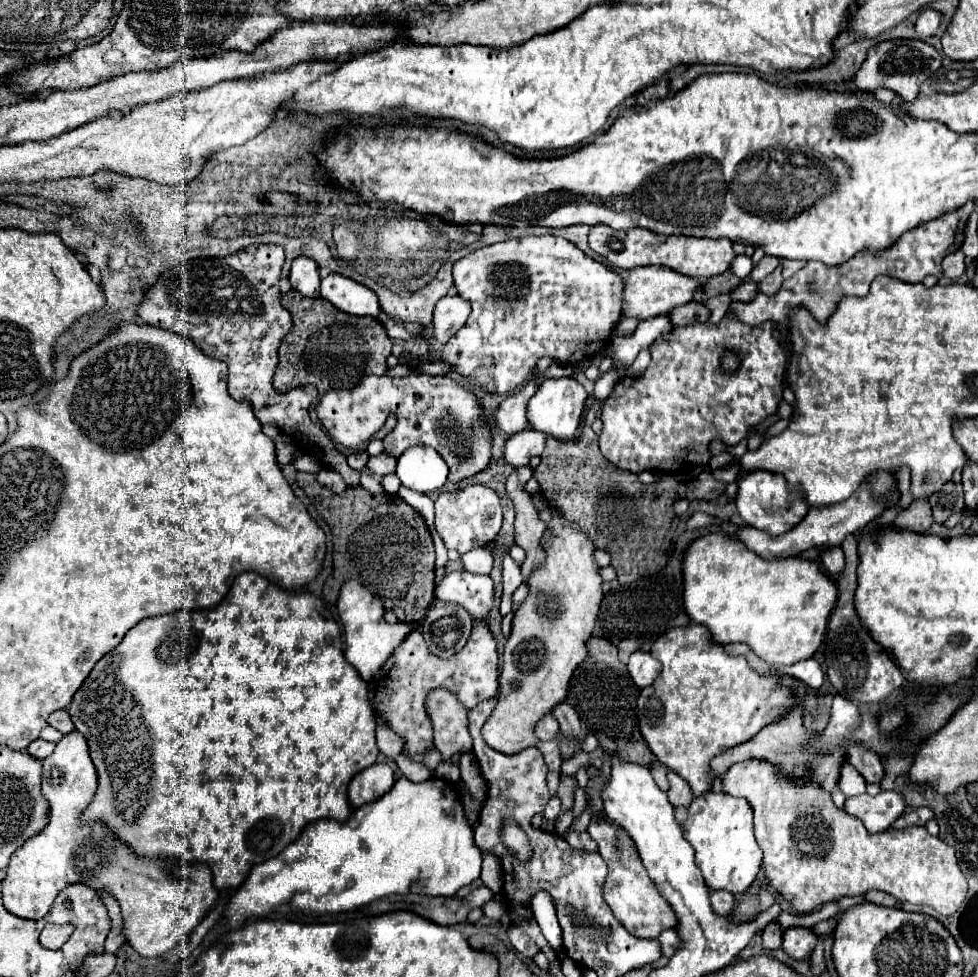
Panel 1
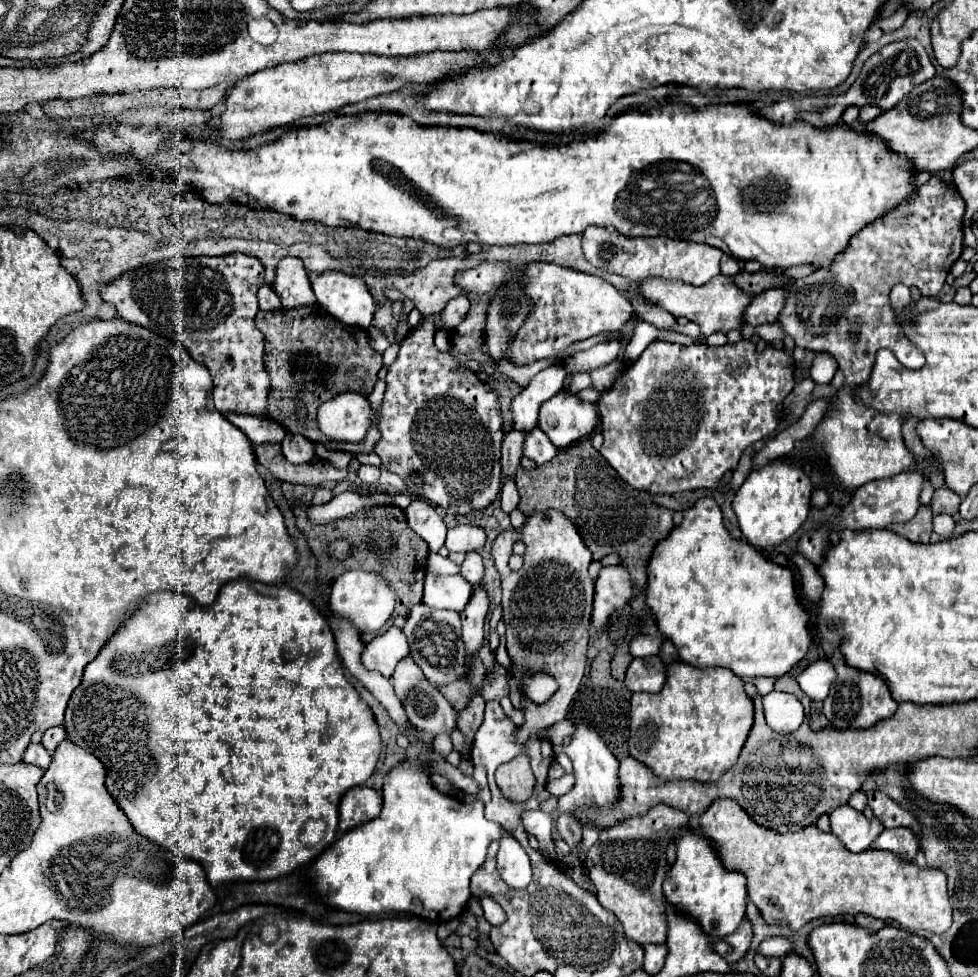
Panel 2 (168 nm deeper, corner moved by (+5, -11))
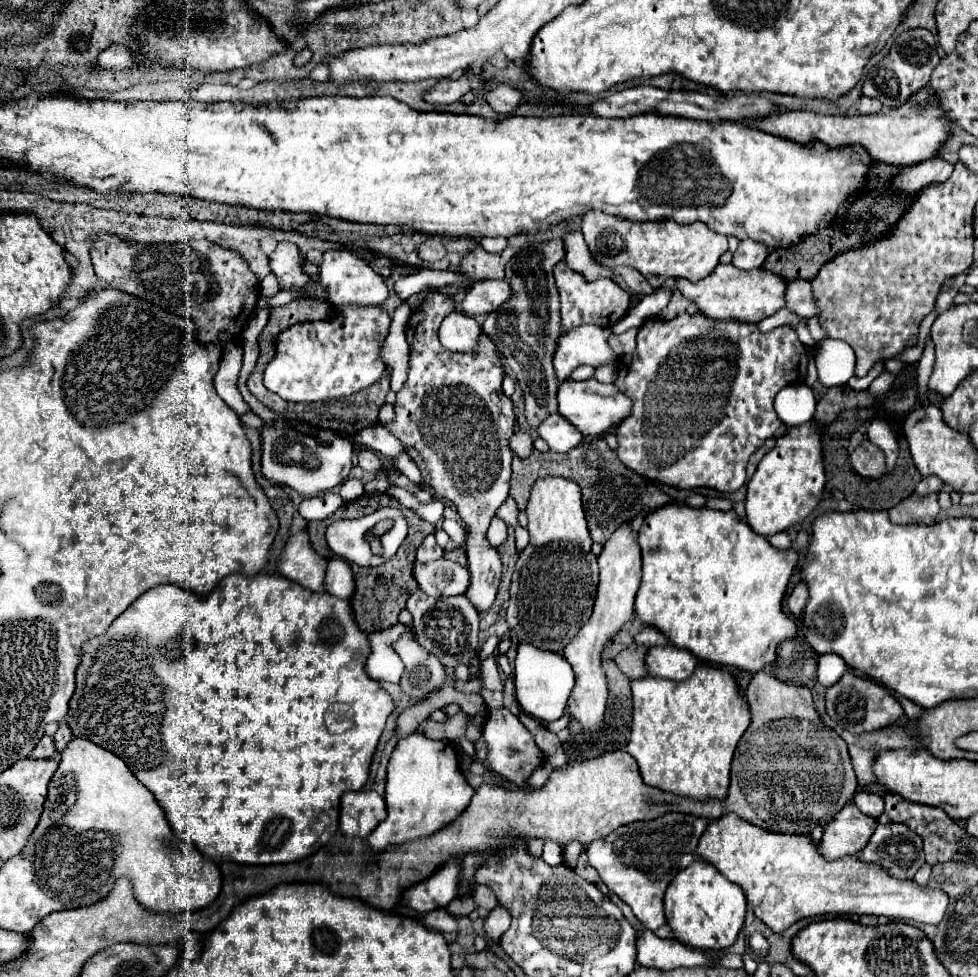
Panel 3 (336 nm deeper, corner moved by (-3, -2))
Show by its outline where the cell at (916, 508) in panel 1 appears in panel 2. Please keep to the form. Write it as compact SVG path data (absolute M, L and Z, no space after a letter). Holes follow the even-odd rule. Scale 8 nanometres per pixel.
M920 506L916 516L910 522L888 526L888 530L908 538L910 542L922 542L926 544L932 534L932 508L930 506Z

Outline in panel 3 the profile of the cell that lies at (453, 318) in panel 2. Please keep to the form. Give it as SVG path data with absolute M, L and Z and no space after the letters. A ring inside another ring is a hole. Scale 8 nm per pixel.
M478 281L474 283L462 299L462 313L476 317L492 313L492 309L500 307L508 299L508 283L506 281Z

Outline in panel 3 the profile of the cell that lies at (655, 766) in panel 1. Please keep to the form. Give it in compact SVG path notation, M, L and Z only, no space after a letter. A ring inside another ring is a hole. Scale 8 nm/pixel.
M664 813L652 821L636 821L618 827L604 839L596 839L588 845L588 863L598 871L606 887L616 893L640 919L640 923L656 931L666 925L664 893L672 877L680 869L680 855L696 851L700 835L708 821L686 813Z

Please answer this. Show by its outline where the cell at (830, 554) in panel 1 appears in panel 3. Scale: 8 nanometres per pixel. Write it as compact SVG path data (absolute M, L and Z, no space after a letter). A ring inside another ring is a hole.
M800 581L800 583L794 587L794 591L788 595L786 607L788 607L788 611L790 611L792 615L798 617L798 615L802 613L802 609L804 609L806 601L808 601L808 585L806 585L804 581Z

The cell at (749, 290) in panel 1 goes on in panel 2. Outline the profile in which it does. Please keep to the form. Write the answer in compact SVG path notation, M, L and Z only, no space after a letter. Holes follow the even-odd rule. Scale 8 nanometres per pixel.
M782 288L766 290L764 294L758 294L754 302L746 308L744 324L752 324L752 326L772 324L780 316L780 310L784 308L784 298L786 298L786 290Z

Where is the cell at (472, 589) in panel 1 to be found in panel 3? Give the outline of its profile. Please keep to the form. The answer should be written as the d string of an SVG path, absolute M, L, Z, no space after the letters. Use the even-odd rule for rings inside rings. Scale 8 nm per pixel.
M438 559L432 563L416 561L414 573L420 589L434 597L464 595L470 585L468 567L448 559Z

